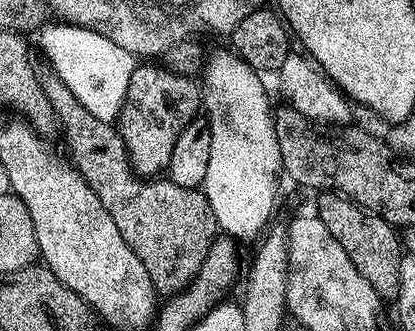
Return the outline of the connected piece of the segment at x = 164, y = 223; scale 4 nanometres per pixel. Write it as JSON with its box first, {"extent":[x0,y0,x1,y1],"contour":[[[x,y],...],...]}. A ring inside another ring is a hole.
{"extent":[35,60,217,296],"contour":[[[47,60],[41,62],[38,63],[35,75],[45,100],[51,106],[53,118],[59,121],[59,126],[63,129],[63,142],[67,145],[65,154],[71,165],[83,177],[85,184],[89,184],[89,188],[97,192],[97,200],[101,200],[105,212],[113,216],[117,232],[125,236],[125,244],[129,244],[137,260],[145,264],[145,272],[149,272],[149,280],[155,285],[156,291],[160,295],[170,296],[188,289],[199,275],[201,264],[217,237],[213,208],[206,193],[199,188],[181,188],[181,184],[173,184],[166,176],[137,176],[131,169],[131,160],[127,155],[122,133],[112,123],[97,120],[97,116],[93,116],[93,112],[89,112],[89,108],[85,108],[85,104],[81,104],[81,100],[77,100],[73,92],[69,92],[69,84],[65,84],[65,80],[50,62]]]}

